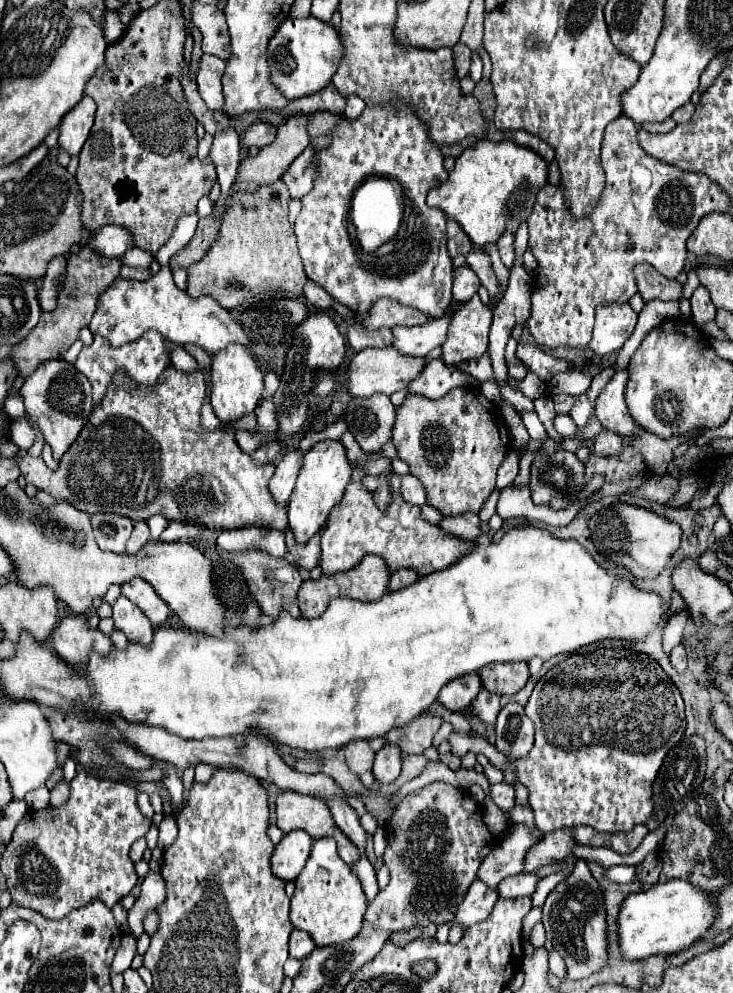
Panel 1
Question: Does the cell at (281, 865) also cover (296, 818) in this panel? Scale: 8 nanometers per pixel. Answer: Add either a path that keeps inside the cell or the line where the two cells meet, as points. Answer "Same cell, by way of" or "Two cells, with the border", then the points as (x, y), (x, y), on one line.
Two cells, with the border (285, 833), (294, 830), (303, 830), (304, 832), (307, 832), (307, 835), (310, 835), (313, 838), (313, 840)

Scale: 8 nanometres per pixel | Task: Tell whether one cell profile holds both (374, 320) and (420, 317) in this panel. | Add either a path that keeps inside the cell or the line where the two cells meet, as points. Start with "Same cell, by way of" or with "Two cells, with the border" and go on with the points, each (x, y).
Same cell, by way of (397, 318)

